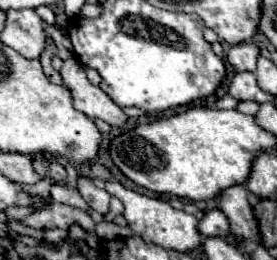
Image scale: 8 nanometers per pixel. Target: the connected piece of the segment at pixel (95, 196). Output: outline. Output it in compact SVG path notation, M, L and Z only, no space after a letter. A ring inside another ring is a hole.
M81 176L79 178L79 184L77 184L77 190L81 192L81 196L85 198L85 202L99 214L107 214L109 212L109 198L105 190L101 188L95 188L93 182L87 178L87 176Z

